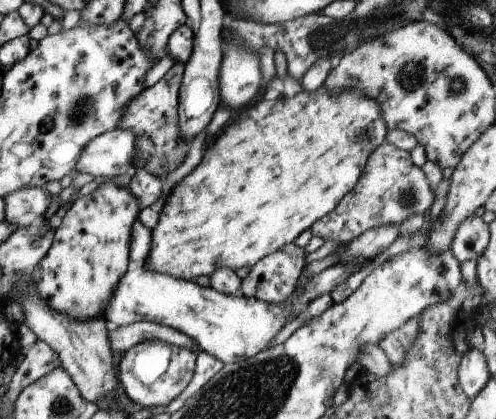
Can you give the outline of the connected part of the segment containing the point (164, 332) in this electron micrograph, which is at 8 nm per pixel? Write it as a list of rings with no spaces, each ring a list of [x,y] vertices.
[[[149,321],[131,323],[122,327],[116,326],[114,330],[107,331],[107,337],[113,354],[121,353],[141,341],[151,339],[159,339],[176,347],[184,347],[195,354],[199,351],[188,335],[172,327]]]

